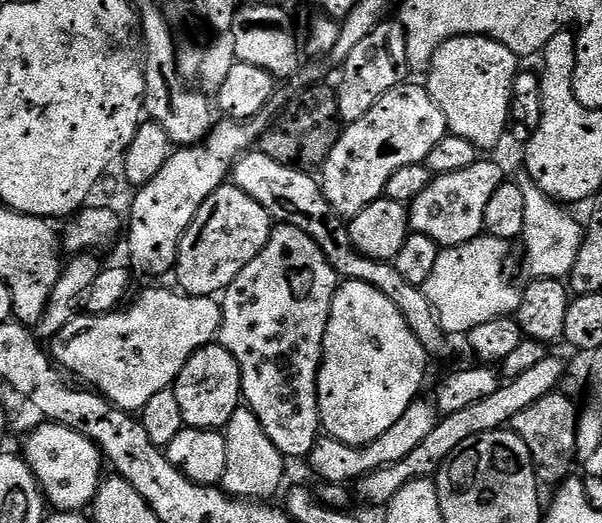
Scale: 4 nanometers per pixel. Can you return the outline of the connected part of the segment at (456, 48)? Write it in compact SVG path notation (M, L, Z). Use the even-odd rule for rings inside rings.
M458 36L442 44L435 51L431 66L425 73L425 87L433 102L441 106L441 114L445 114L448 133L469 138L469 142L480 150L497 147L507 132L507 119L511 116L511 91L515 88L519 64L520 57L514 56L508 48L501 46L501 42L490 40L488 36Z

